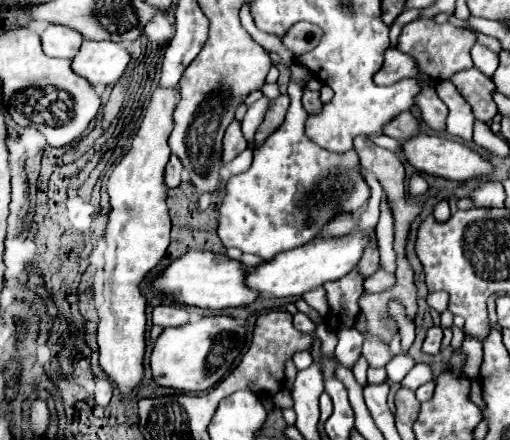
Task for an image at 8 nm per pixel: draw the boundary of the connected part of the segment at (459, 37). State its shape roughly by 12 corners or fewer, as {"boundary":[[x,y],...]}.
{"boundary":[[404,25],[398,49],[434,81],[473,67],[470,29]]}

